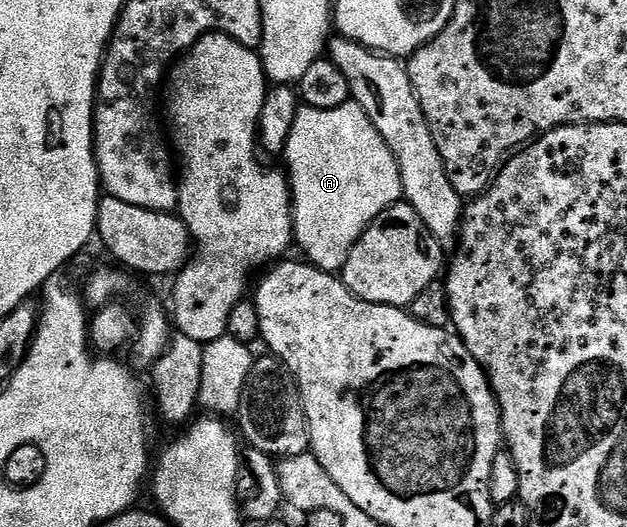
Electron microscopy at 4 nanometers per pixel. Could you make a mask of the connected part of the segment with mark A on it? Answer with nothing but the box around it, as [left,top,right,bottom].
[284,102,403,273]

